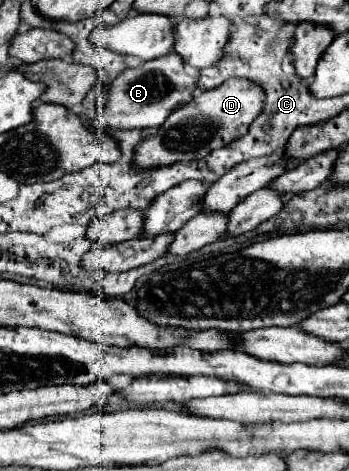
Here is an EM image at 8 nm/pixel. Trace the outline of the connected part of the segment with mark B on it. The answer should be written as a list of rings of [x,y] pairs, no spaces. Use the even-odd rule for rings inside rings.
[[[175,53],[163,55],[153,61],[145,61],[137,69],[127,69],[119,73],[109,83],[107,97],[97,103],[97,115],[91,119],[91,125],[97,131],[161,127],[169,113],[191,101],[191,89],[195,87],[195,81],[195,77],[187,75],[181,57]]]

